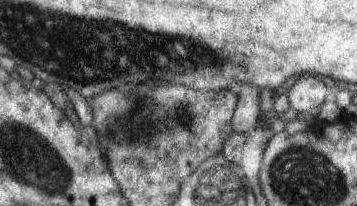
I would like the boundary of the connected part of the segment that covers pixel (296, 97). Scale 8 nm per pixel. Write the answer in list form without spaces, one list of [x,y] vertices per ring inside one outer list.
[[[300,77],[288,92],[290,107],[306,117],[306,111],[320,107],[326,97],[326,85],[316,77]]]

